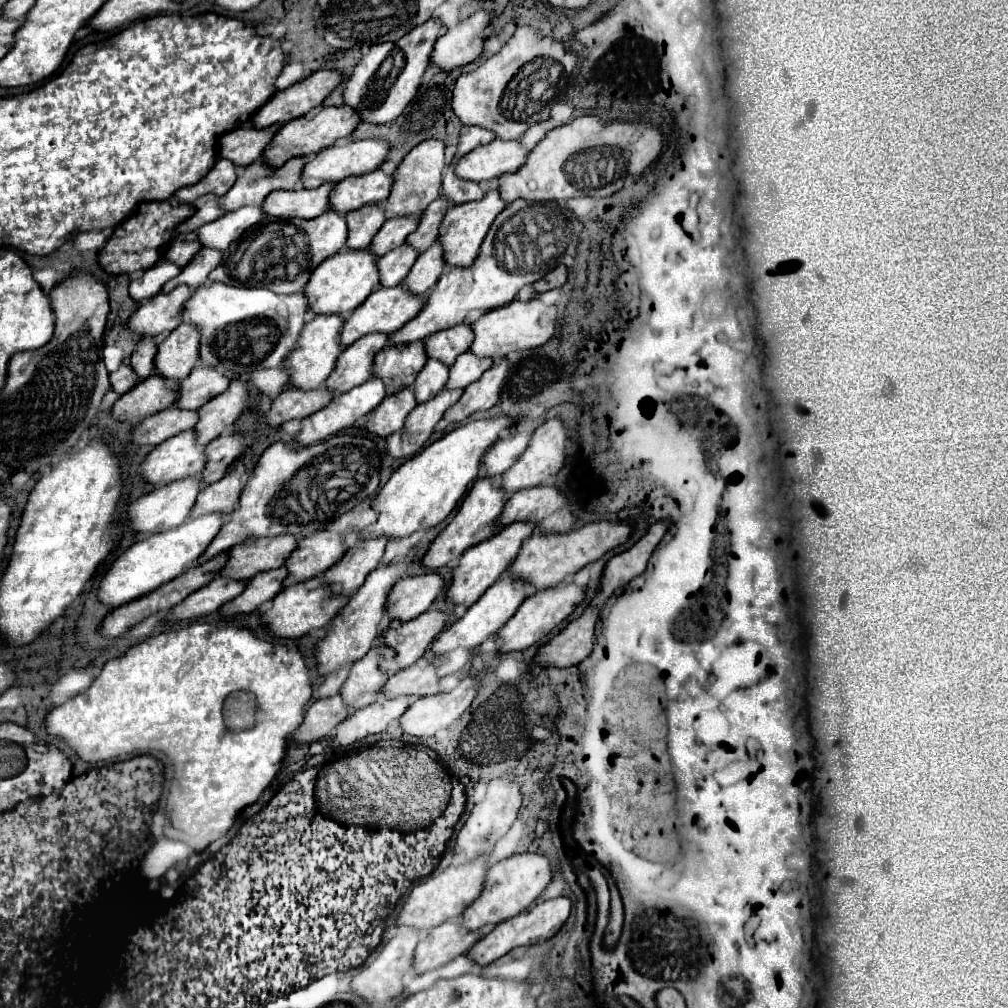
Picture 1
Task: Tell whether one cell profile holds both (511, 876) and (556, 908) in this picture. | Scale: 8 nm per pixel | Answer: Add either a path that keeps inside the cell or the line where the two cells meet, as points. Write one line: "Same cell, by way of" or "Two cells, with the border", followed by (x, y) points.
Two cells, with the border (492, 926), (515, 917), (519, 913), (528, 911), (536, 902), (540, 901)

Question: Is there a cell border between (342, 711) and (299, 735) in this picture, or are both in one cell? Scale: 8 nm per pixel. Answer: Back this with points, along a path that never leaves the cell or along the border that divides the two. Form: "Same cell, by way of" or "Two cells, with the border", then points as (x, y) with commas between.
Same cell, by way of (321, 726)

